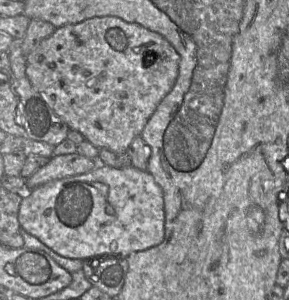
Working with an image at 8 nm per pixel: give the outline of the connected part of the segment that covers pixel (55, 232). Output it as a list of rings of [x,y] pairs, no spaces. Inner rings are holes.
[[[97,165],[88,173],[54,180],[27,191],[20,204],[18,221],[27,233],[36,237],[46,246],[65,258],[82,260],[88,258],[127,258],[131,253],[157,246],[164,240],[165,212],[163,190],[148,171],[142,171],[133,166],[113,168],[107,165]]]

